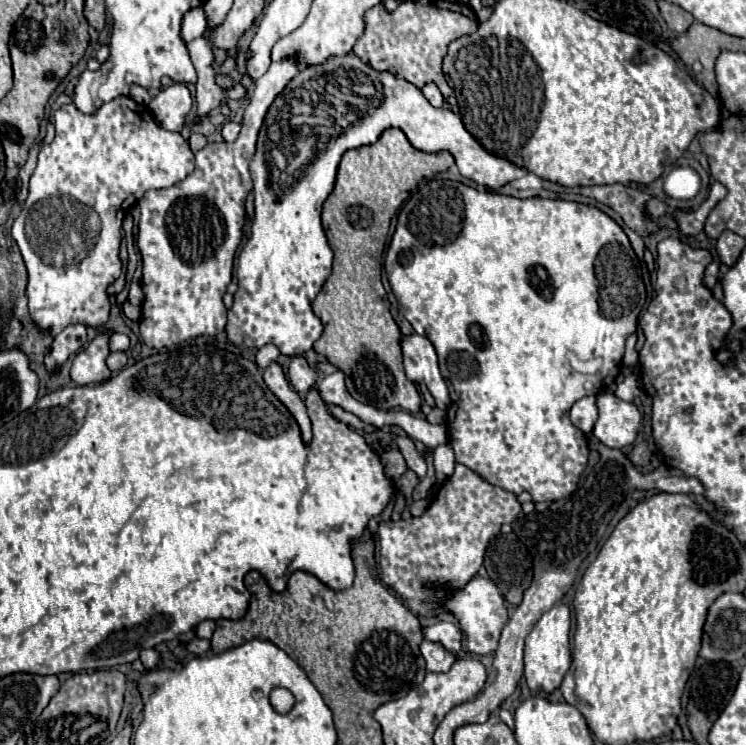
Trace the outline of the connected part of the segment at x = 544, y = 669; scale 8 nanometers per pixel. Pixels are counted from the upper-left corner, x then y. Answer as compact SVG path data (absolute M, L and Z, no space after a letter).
M555 604L555 608L547 610L531 634L525 640L525 680L529 690L533 692L553 692L559 688L565 672L571 664L571 648L569 648L569 626L571 614L565 604Z

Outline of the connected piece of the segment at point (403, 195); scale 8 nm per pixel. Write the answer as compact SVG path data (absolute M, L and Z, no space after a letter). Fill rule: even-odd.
M389 128L375 144L353 148L343 154L335 188L323 204L323 228L335 260L333 276L325 282L321 296L313 302L313 312L325 326L325 332L313 344L313 350L345 374L347 390L363 404L383 410L401 408L411 414L421 410L421 396L403 372L401 330L389 312L387 294L381 284L383 250L389 222L401 208L403 200L407 200L423 178L443 172L449 166L449 152L421 152L409 144L399 128ZM343 266L351 274L341 276L335 284L333 278L339 276Z

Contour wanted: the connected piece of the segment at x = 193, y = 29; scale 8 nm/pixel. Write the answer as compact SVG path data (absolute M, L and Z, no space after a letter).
M197 6L197 8L191 8L185 16L183 16L183 22L181 22L181 40L183 42L191 42L195 38L199 38L205 30L205 14L203 14L203 8Z

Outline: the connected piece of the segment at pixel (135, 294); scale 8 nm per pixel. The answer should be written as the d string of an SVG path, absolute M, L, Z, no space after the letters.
M132 282L129 286L128 301L136 306L140 306L144 300L143 290L137 282Z

